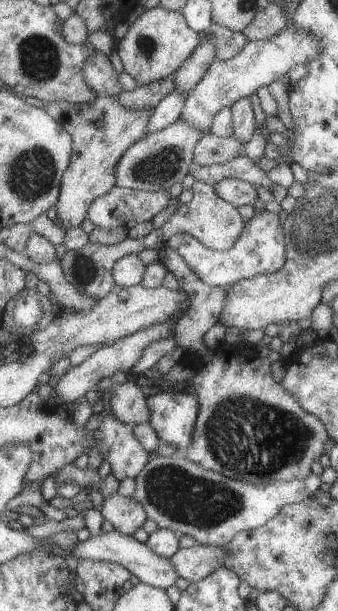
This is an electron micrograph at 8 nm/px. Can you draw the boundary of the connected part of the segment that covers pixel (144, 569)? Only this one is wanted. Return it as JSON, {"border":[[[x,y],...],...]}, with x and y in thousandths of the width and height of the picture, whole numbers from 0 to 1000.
{"border":[[[337,867],[320,872],[296,872],[284,879],[263,877],[251,885],[231,887],[213,899],[204,897],[186,902],[195,908],[219,910],[228,917],[254,913],[263,917],[337,920],[367,926],[414,953],[464,962],[491,964],[503,961],[527,944],[500,913],[462,908],[462,905],[438,899],[429,889],[414,889],[391,877],[361,876]]]}

